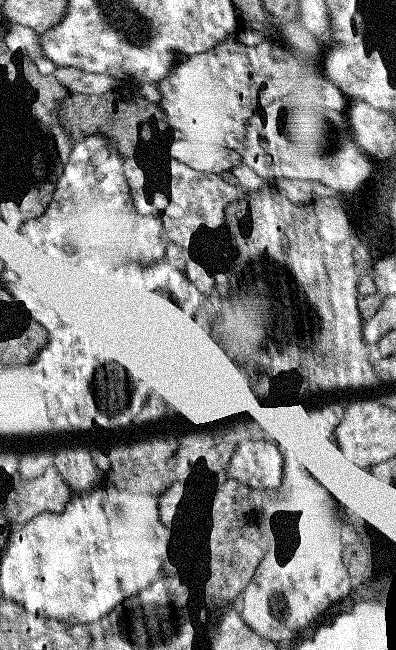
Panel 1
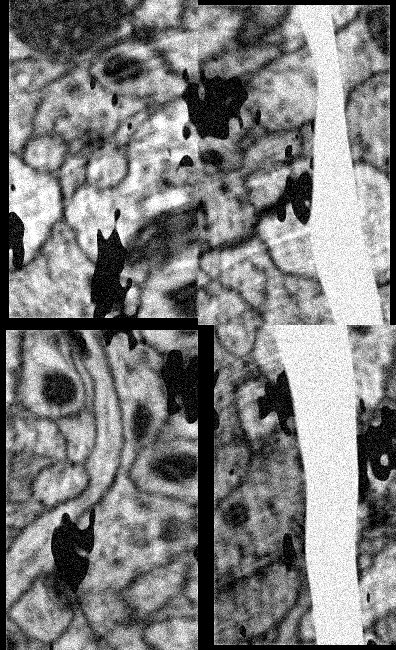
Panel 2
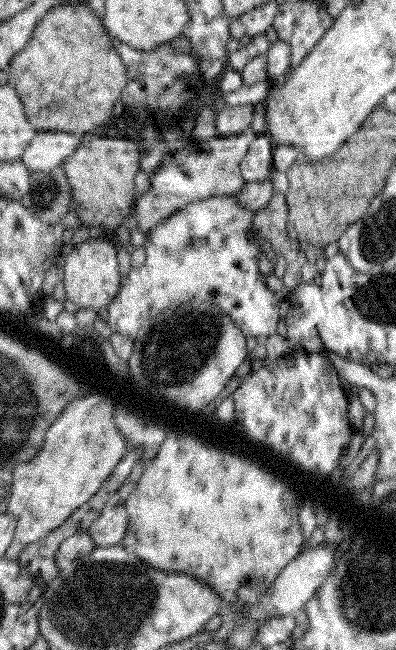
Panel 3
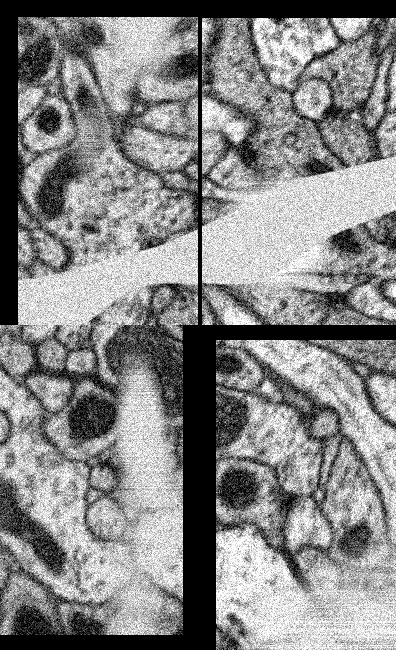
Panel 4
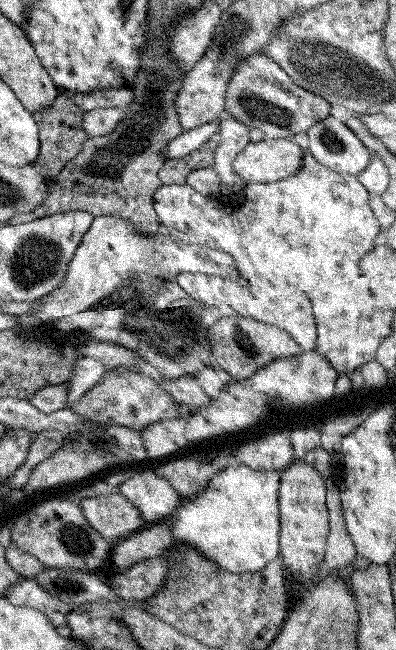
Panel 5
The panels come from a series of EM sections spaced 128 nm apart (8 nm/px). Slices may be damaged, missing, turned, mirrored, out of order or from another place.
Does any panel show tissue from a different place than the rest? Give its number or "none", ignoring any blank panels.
3

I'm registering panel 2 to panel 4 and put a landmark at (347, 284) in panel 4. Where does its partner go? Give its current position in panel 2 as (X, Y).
(241, 551)

